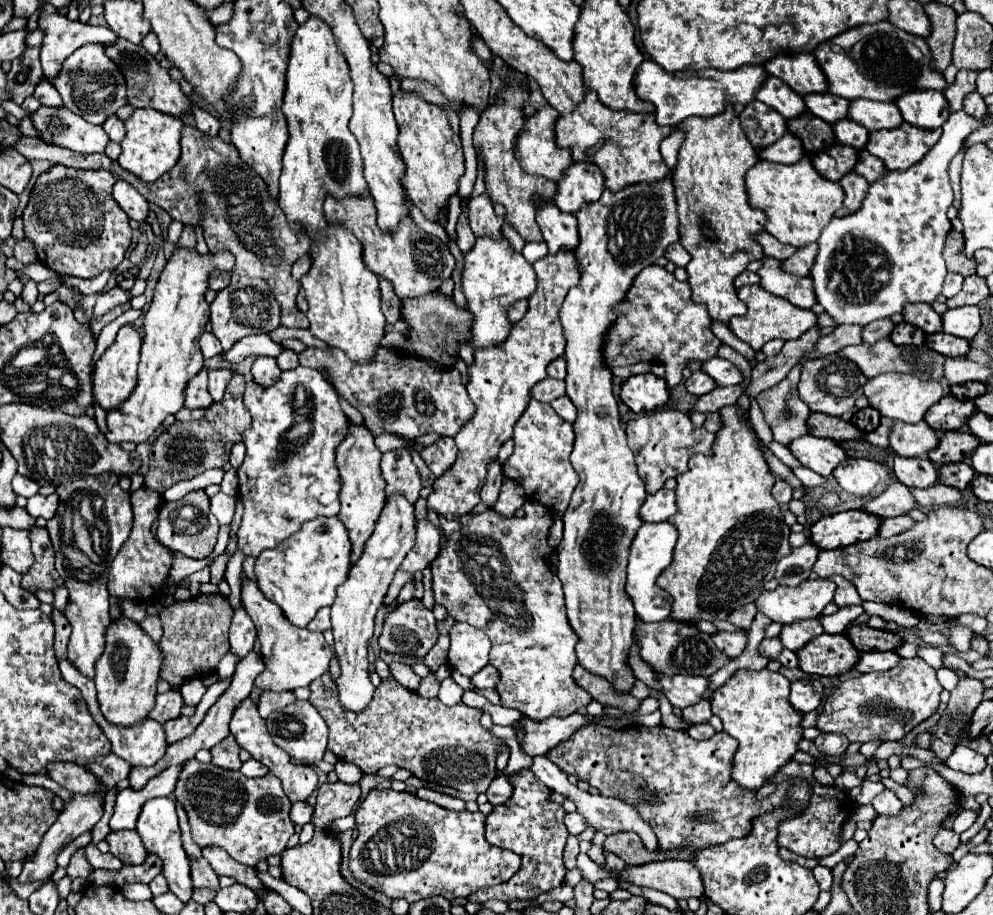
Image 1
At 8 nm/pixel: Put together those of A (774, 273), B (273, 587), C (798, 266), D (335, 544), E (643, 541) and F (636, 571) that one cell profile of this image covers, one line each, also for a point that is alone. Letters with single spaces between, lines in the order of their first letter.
A
B D
C
E F

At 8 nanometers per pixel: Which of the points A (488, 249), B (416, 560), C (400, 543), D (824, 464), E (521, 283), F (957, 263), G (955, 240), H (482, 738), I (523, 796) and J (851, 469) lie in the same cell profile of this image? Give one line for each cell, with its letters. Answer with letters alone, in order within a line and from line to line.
A E
B
C
D
F G
H
I
J

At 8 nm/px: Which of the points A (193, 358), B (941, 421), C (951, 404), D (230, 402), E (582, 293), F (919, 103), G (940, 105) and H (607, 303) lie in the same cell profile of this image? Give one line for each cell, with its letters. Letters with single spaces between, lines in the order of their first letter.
A
B C
D
E H
F G

